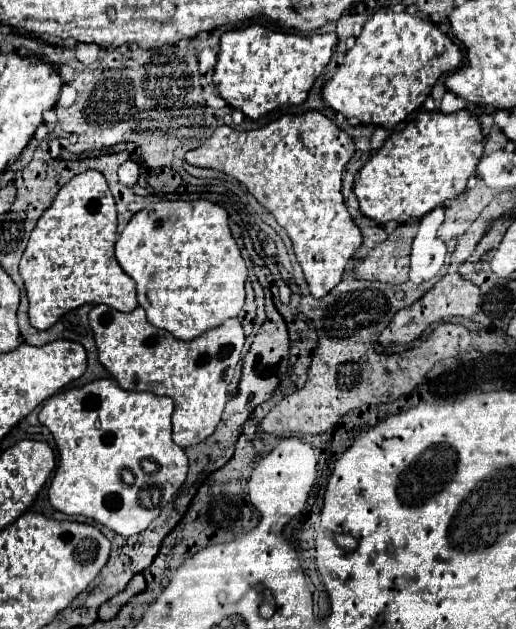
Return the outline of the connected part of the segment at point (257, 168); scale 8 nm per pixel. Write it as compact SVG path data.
M311 110L301 116L297 114L281 116L251 132L237 130L231 126L221 126L201 148L187 152L185 162L199 168L213 168L237 178L249 190L249 194L255 196L255 200L261 206L265 206L275 216L275 220L285 228L287 236L293 242L295 256L303 268L305 280L309 282L311 294L315 298L323 298L341 282L347 262L351 260L351 256L361 244L361 232L351 220L351 214L347 212L341 194L341 176L353 152L355 152L353 138L341 128L337 128L327 116Z

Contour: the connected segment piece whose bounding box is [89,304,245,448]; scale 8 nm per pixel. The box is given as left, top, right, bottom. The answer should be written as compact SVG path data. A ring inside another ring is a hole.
M99 304L89 312L89 326L97 342L99 362L121 388L147 390L173 398L175 410L171 420L175 444L187 448L213 434L229 400L227 386L233 378L245 342L245 334L237 318L229 318L221 326L183 342L173 338L169 332L151 326L141 306L123 314Z

